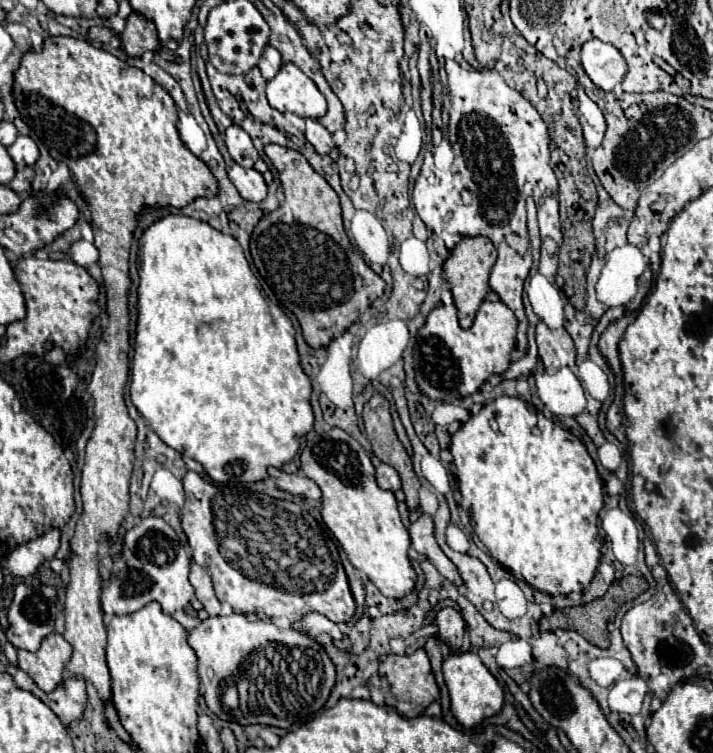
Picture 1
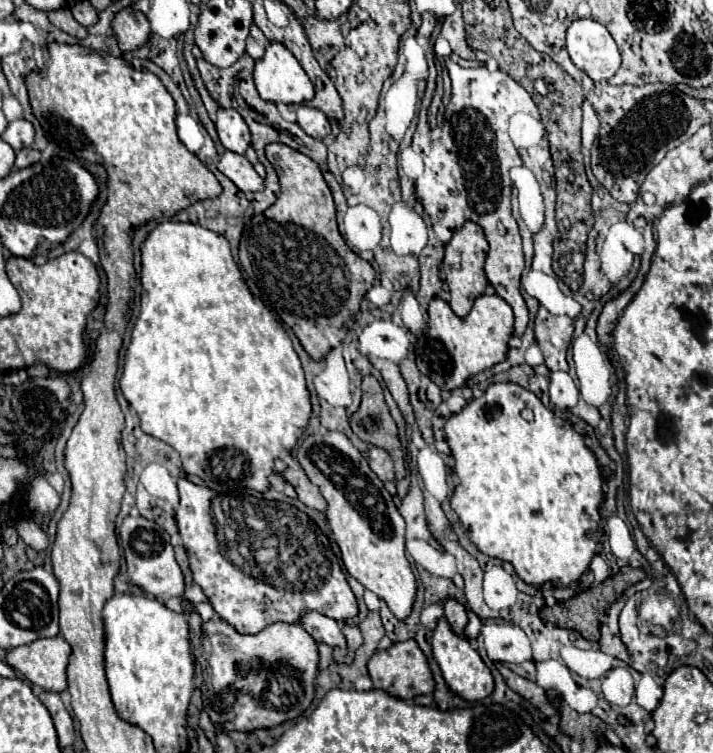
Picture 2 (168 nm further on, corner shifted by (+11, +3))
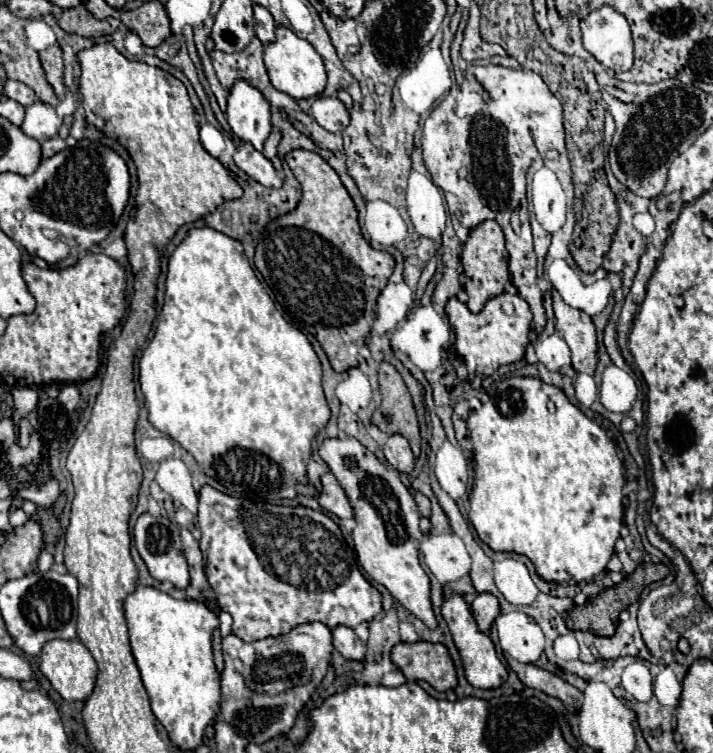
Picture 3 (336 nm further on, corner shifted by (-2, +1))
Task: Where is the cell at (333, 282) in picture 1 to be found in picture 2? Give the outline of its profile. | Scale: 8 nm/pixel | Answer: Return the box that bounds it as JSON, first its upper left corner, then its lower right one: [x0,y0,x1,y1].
[239,144,375,360]

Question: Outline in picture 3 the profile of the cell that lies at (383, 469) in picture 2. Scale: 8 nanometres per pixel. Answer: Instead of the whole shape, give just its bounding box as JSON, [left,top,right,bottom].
[384,436,414,474]

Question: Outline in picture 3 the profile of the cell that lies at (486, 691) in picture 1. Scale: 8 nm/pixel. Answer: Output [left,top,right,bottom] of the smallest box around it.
[442,594,508,690]

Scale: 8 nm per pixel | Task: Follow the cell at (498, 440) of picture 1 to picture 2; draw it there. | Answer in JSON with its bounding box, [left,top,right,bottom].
[445,382,603,586]

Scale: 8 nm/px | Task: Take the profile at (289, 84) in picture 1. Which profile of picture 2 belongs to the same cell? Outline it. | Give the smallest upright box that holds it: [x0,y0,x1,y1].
[255,42,315,104]

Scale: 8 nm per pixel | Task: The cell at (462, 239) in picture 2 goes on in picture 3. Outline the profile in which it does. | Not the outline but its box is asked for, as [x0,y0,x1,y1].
[460,220,510,314]

